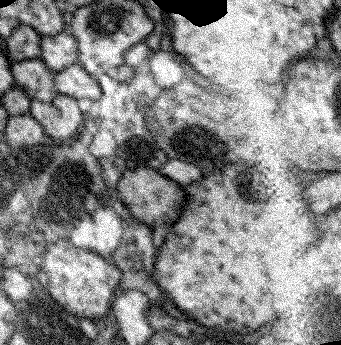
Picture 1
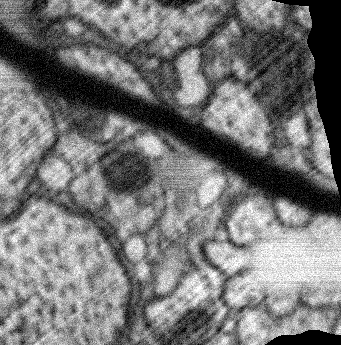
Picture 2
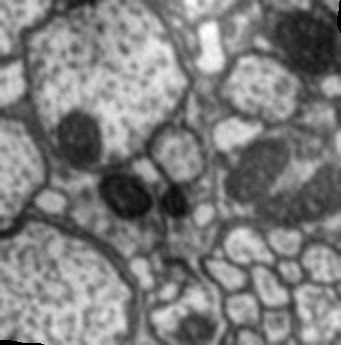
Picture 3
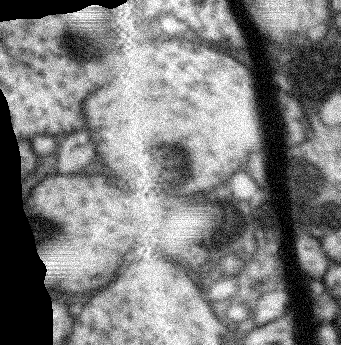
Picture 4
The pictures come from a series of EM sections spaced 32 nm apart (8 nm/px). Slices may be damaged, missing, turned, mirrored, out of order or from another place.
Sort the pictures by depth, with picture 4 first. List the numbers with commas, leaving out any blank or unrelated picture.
4, 2, 3, 1

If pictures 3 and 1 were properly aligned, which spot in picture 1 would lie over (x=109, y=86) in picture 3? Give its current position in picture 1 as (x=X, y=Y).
(x=239, y=237)

